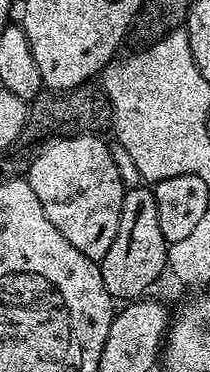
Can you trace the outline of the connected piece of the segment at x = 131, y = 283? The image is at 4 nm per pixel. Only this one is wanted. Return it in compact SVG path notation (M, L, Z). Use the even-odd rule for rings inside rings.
M139 184L127 189L122 196L120 228L116 228L116 240L100 265L104 276L104 288L115 300L138 300L162 272L167 269L167 247L164 232L160 232L160 219L156 216L156 200L153 189Z

